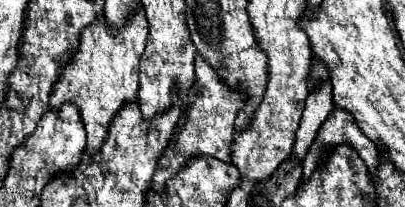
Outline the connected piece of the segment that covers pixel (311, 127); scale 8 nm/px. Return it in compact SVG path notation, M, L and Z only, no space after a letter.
M324 81L316 89L312 89L310 95L306 97L306 107L304 107L304 113L300 119L300 129L296 131L296 143L292 149L292 153L298 159L304 159L320 125L326 121L326 117L332 113L332 109L334 109L332 85L330 85L330 81Z

